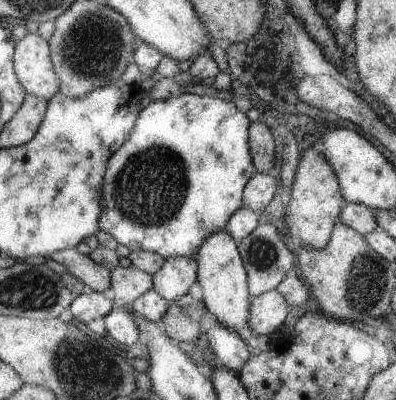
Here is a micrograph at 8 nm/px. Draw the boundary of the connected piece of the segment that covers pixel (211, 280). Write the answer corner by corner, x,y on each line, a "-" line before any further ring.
227,228
211,234
196,256
199,266
199,284
204,291
204,303
207,310
214,314
220,324
240,335
250,346
261,351
270,348
271,338
260,334
250,322
251,299
249,289
249,271
246,270
237,240

